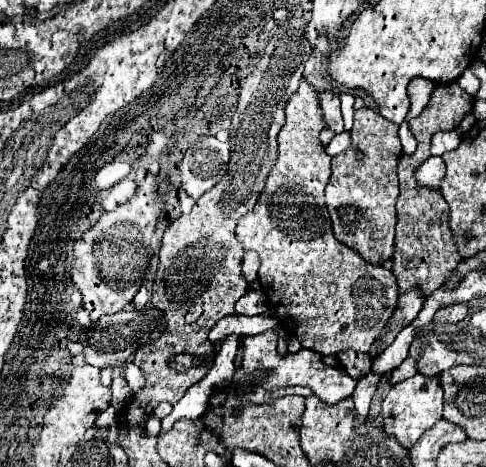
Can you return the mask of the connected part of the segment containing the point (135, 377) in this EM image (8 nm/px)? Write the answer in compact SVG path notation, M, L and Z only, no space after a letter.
M128 363L128 365L126 365L126 375L124 375L124 379L128 381L130 391L132 391L134 395L138 393L140 387L144 387L144 375L140 373L140 369L138 369L134 363Z

